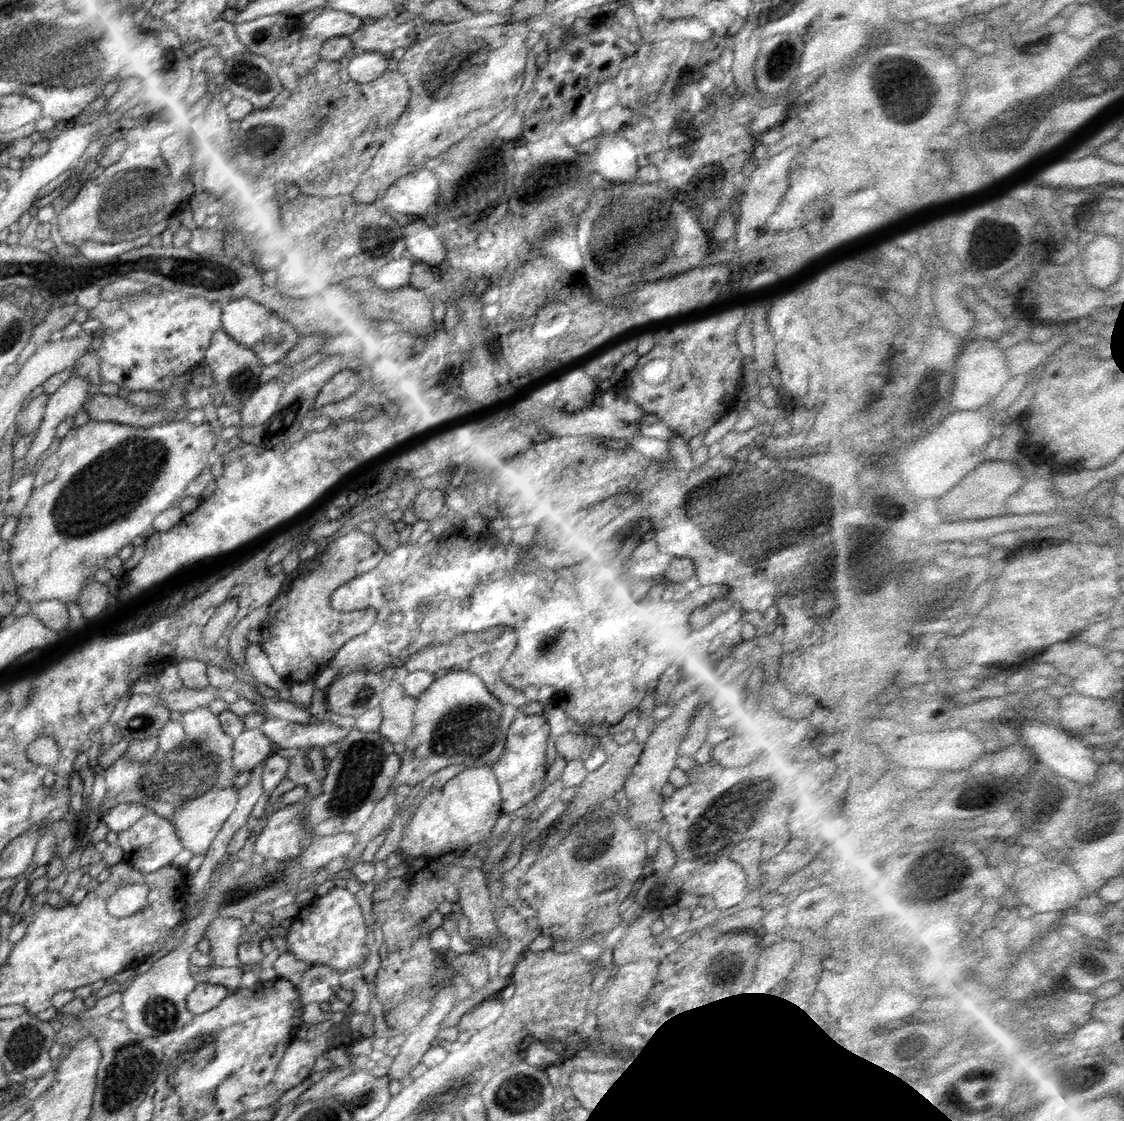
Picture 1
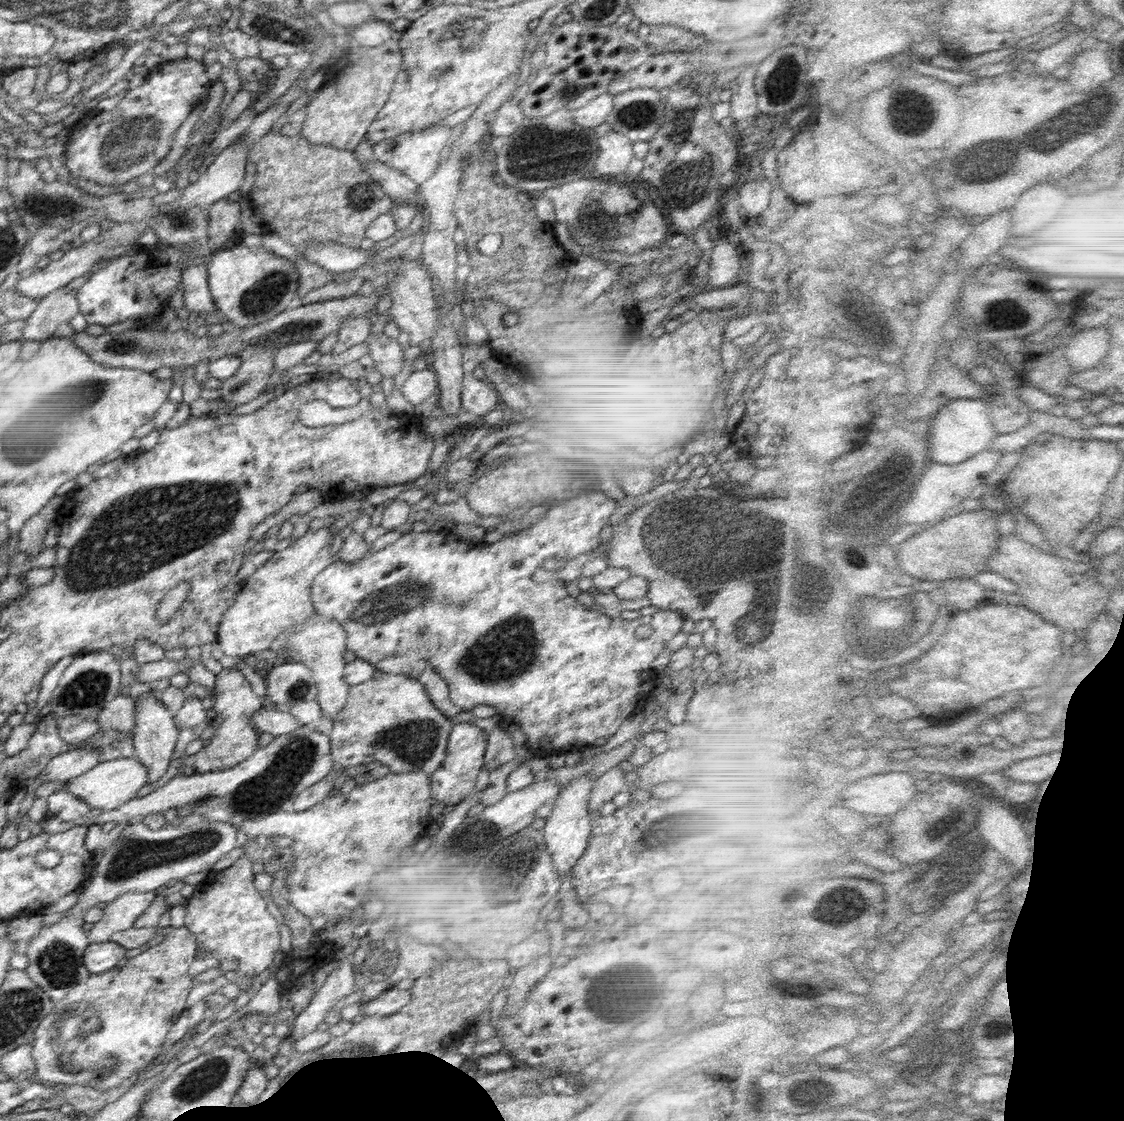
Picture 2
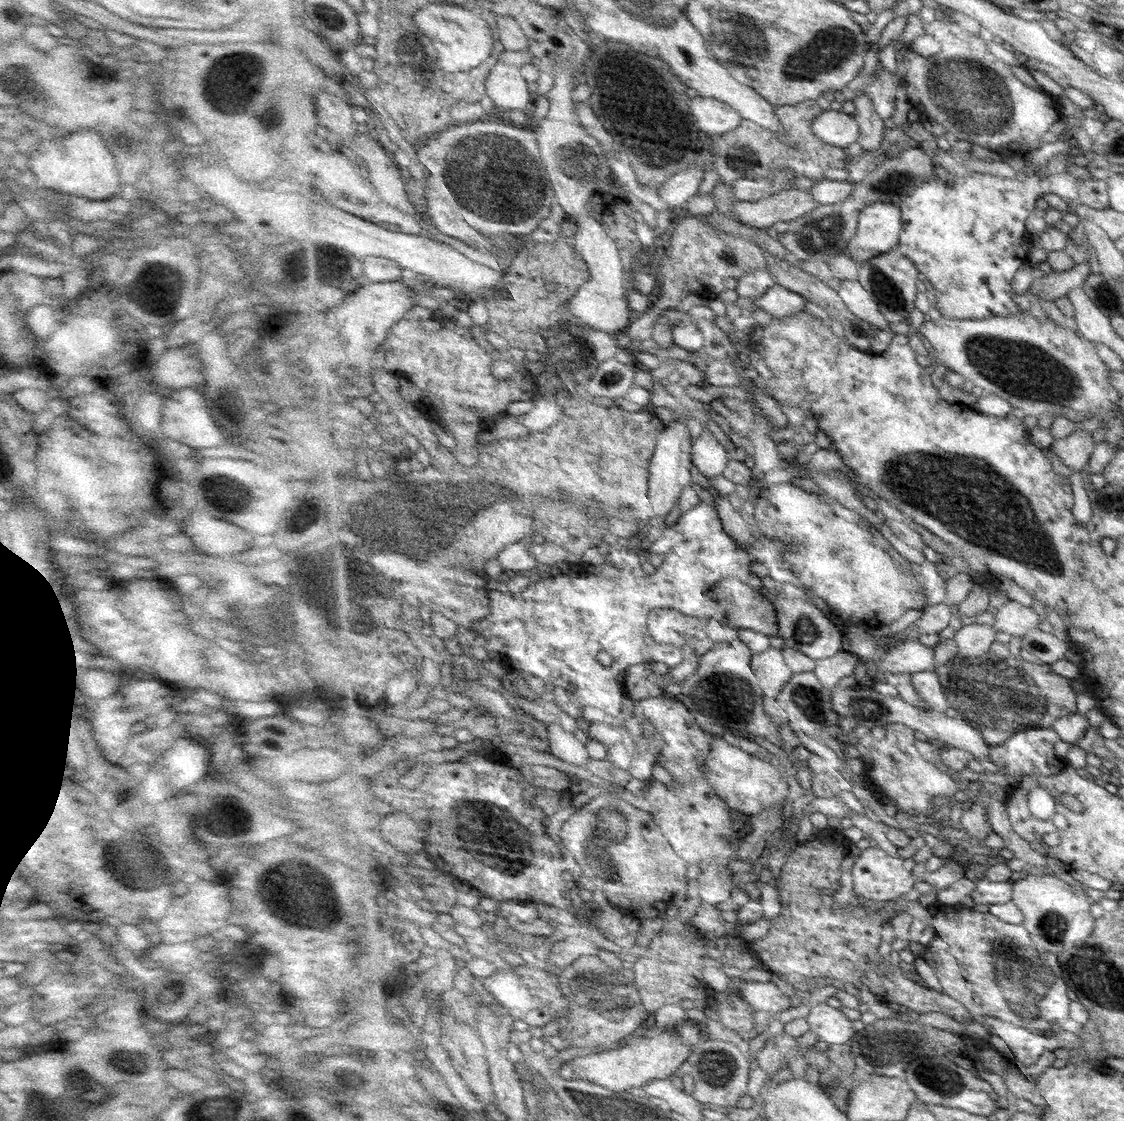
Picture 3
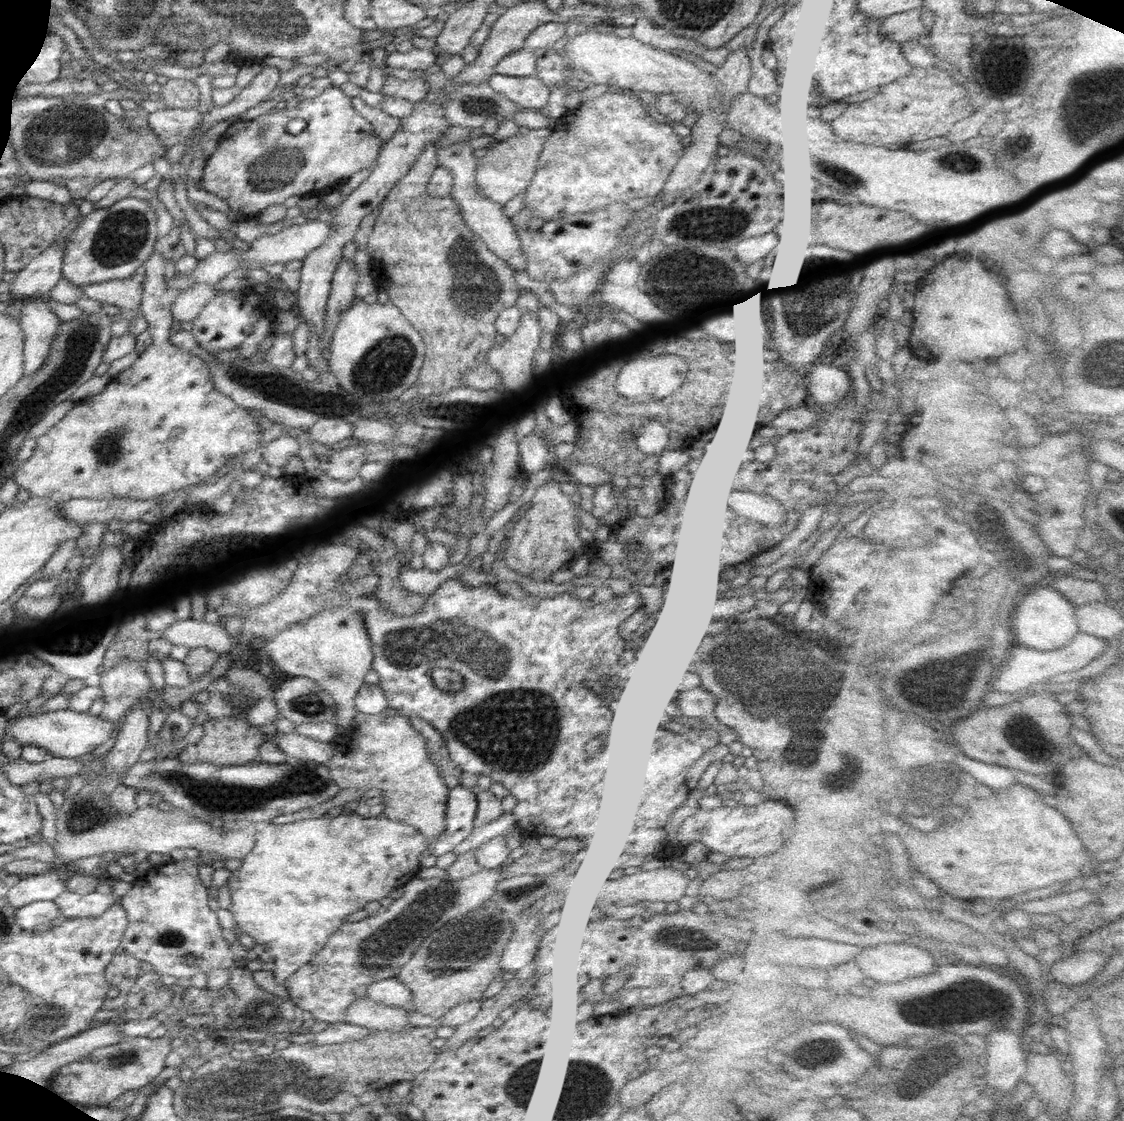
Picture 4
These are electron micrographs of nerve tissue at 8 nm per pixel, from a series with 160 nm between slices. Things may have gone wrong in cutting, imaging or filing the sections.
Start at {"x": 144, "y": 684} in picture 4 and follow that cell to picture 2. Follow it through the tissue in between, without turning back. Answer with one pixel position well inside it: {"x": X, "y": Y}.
{"x": 118, "y": 715}

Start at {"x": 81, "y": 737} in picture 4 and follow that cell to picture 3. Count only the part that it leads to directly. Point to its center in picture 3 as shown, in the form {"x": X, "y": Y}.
{"x": 869, "y": 708}

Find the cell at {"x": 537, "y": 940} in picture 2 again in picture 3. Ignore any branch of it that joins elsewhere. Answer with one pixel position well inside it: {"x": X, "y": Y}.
{"x": 563, "y": 954}

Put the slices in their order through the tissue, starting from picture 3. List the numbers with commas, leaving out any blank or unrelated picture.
3, 1, 2, 4

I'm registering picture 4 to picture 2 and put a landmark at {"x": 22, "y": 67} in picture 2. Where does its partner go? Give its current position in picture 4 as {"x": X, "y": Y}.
{"x": 188, "y": 63}

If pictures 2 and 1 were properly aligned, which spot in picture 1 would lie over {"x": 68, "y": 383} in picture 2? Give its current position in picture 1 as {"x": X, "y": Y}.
{"x": 102, "y": 453}

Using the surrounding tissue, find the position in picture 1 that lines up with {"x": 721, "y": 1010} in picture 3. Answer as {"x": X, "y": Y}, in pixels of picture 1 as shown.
{"x": 514, "y": 1035}

